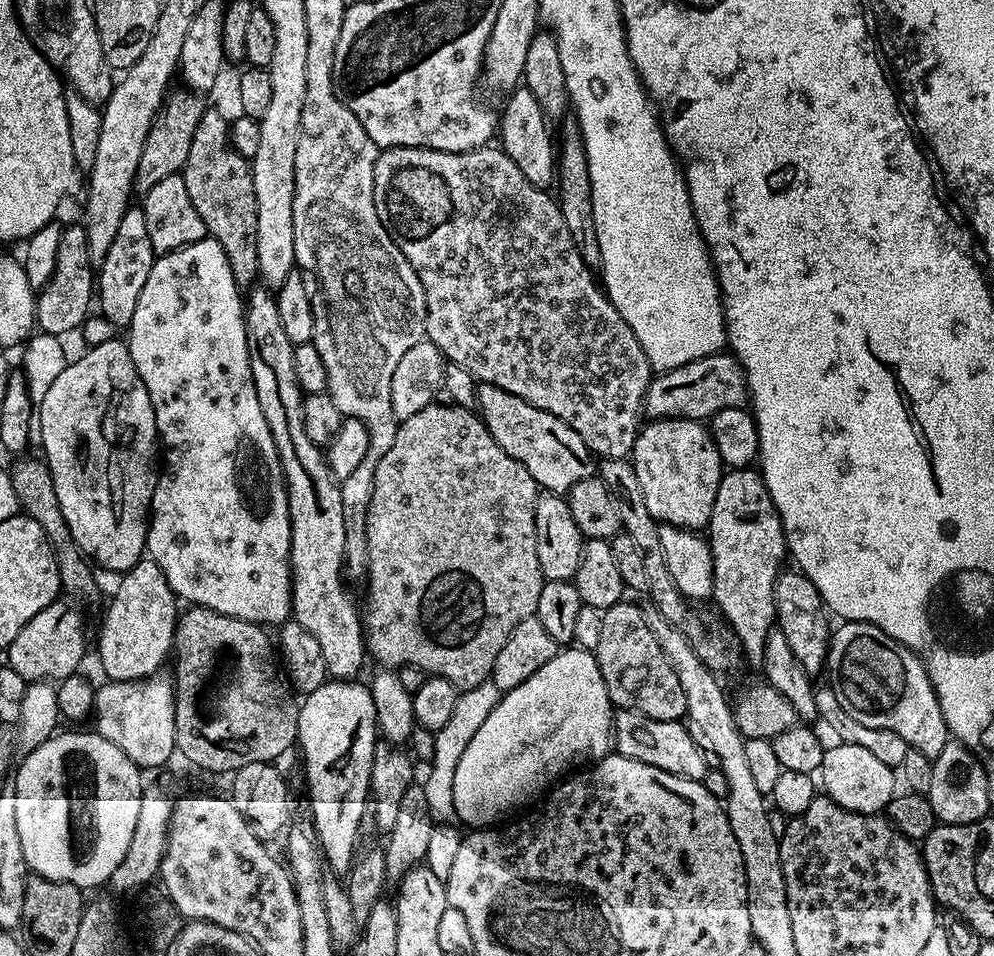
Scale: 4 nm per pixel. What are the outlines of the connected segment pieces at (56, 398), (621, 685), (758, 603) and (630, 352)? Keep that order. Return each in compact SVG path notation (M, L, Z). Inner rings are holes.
M85 356L84 364L78 363L78 366L74 367L76 372L62 370L62 378L57 378L50 386L52 396L46 396L39 406L42 418L40 448L42 452L45 452L43 455L46 457L48 469L52 479L56 481L58 506L62 506L66 526L70 526L70 534L74 538L74 542L78 542L78 546L83 550L89 561L95 562L97 565L100 563L108 572L123 574L129 572L142 559L148 542L148 522L152 507L152 495L156 489L156 477L158 475L158 425L154 418L154 406L150 402L150 394L144 392L144 386L138 386L138 388L104 388L104 374L98 370L98 376L94 376Z
M628 603L603 609L602 635L594 649L598 670L602 670L602 678L608 687L608 697L613 705L635 708L655 720L683 721L686 694L682 694L682 682L678 682L678 674L674 674L662 646L658 646L658 638L654 638L646 618Z
M749 466L747 468L734 468L725 471L720 477L720 485L718 486L718 498L714 498L714 510L710 514L710 522L706 529L706 539L710 547L712 547L712 557L714 558L714 586L712 587L711 599L716 600L715 607L718 609L721 616L732 628L732 632L736 635L736 643L743 655L756 666L763 665L764 651L766 650L766 638L774 630L776 624L776 603L774 602L774 586L776 585L776 578L782 571L784 556L786 560L786 545L784 542L784 527L780 521L778 510L774 506L774 502L770 498L770 490L766 490L766 482L763 476L755 467Z
M499 146L475 148L469 152L443 152L429 148L385 148L377 155L374 166L374 206L378 210L378 218L382 218L382 226L390 234L392 241L406 254L406 262L414 266L418 278L422 282L422 290L426 294L426 330L424 335L444 355L445 361L466 366L470 374L480 384L493 384L526 402L530 406L538 406L538 410L546 410L554 414L554 418L562 418L570 430L574 430L586 442L593 457L606 460L623 460L631 457L636 435L642 427L644 412L644 395L648 383L652 380L654 369L646 358L638 338L634 338L634 330L626 326L622 314L608 301L607 295L594 277L593 269L586 266L582 254L578 254L578 246L574 246L574 238L570 238L570 230L562 218L562 210L555 199L548 197L545 189L534 186L527 180L526 174L510 162L504 149Z

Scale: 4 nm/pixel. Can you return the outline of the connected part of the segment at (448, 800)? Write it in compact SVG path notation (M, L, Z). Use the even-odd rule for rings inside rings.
M490 678L482 681L478 686L463 689L458 703L454 706L452 717L448 719L446 726L442 726L442 730L435 733L434 756L430 761L432 769L429 770L428 777L422 780L427 805L434 821L452 822L456 820L454 770L458 770L458 762L462 758L462 753L466 751L466 746L470 746L470 738L474 738L475 732L482 727L482 722L486 722L490 710L494 710L494 706L498 706L501 695L500 688L494 686L494 682Z

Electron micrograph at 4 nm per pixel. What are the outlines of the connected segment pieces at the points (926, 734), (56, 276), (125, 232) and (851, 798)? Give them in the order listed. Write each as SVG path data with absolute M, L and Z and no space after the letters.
M907 648L904 652L904 700L896 696L888 708L876 708L876 712L864 712L860 722L866 726L894 730L894 734L902 734L908 747L922 750L922 754L935 758L950 741L950 733L946 726L946 718L942 718L942 706L936 697L934 686L930 682L923 662Z
M83 223L67 225L64 228L64 233L62 234L62 240L58 242L58 258L54 261L54 274L50 274L50 282L46 282L46 286L39 289L38 295L36 297L36 322L35 327L39 329L41 333L46 335L54 335L59 338L66 337L67 332L72 332L84 319L88 316L88 311L94 308L94 265L90 262L90 246L88 245L88 229Z
M129 207L122 222L118 222L118 234L114 234L114 242L110 242L110 250L106 250L106 258L98 266L98 312L100 308L101 314L110 323L117 324L120 330L127 329L134 318L138 294L142 294L142 286L146 286L146 278L150 278L156 258L156 251L150 246L143 207Z
M846 742L836 744L836 746L829 745L823 754L820 784L825 795L828 795L836 805L852 813L879 815L887 809L889 802L896 794L898 778L895 769L879 761L864 746L855 746L854 743Z

